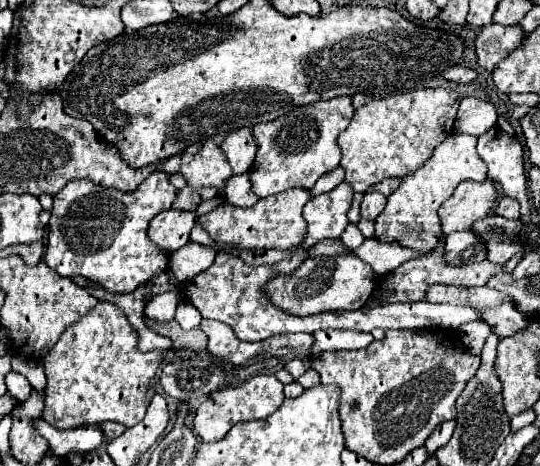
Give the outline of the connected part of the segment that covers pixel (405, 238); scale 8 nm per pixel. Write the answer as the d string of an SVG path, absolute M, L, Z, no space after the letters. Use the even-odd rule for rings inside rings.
M453 133L449 135L431 155L431 159L417 169L413 175L405 177L401 181L401 187L387 197L387 205L383 213L375 219L375 239L381 243L399 243L401 247L429 253L437 241L443 237L437 209L451 197L453 189L465 181L485 181L487 179L487 167L483 159L477 155L477 137Z

